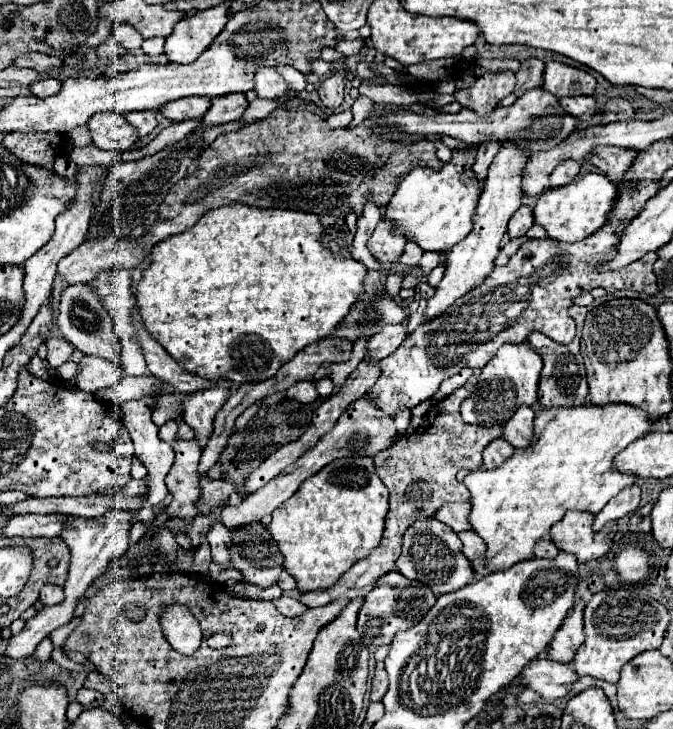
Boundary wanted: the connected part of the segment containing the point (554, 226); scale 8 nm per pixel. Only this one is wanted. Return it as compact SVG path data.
M582 174L572 184L544 190L532 210L534 222L546 230L548 238L554 238L558 242L584 240L604 226L604 220L608 220L608 212L616 202L616 194L616 184L612 184L604 174Z

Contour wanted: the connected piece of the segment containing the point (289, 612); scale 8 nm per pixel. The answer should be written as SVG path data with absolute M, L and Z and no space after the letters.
M282 596L282 598L278 598L276 602L274 602L274 606L278 608L278 612L282 612L284 616L298 616L298 614L302 614L302 612L306 612L306 608L304 608L304 604L300 604L296 598L290 598L290 596Z

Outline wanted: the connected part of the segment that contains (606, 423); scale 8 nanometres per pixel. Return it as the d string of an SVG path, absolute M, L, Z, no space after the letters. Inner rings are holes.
M632 406L540 408L534 420L532 446L516 450L494 470L478 468L464 478L472 504L468 522L486 544L486 554L470 562L476 576L482 578L532 558L534 544L550 532L566 510L598 514L622 488L632 486L636 478L612 472L612 460L648 432L652 432L652 422L646 412Z

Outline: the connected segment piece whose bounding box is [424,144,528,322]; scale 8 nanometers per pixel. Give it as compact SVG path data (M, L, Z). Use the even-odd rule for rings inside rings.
M512 144L500 146L494 162L490 164L488 178L486 178L486 188L482 190L478 208L476 208L474 218L472 218L474 228L470 230L470 234L464 240L460 240L450 250L448 260L446 260L444 278L436 286L436 294L428 300L424 322L434 320L436 316L442 316L460 296L464 296L470 290L474 290L476 286L480 286L492 274L492 270L496 266L494 262L496 262L498 252L500 252L500 240L506 232L506 224L512 218L512 214L522 206L520 170L524 168L526 160L528 160L528 156L522 150L518 150L516 146L512 146Z

